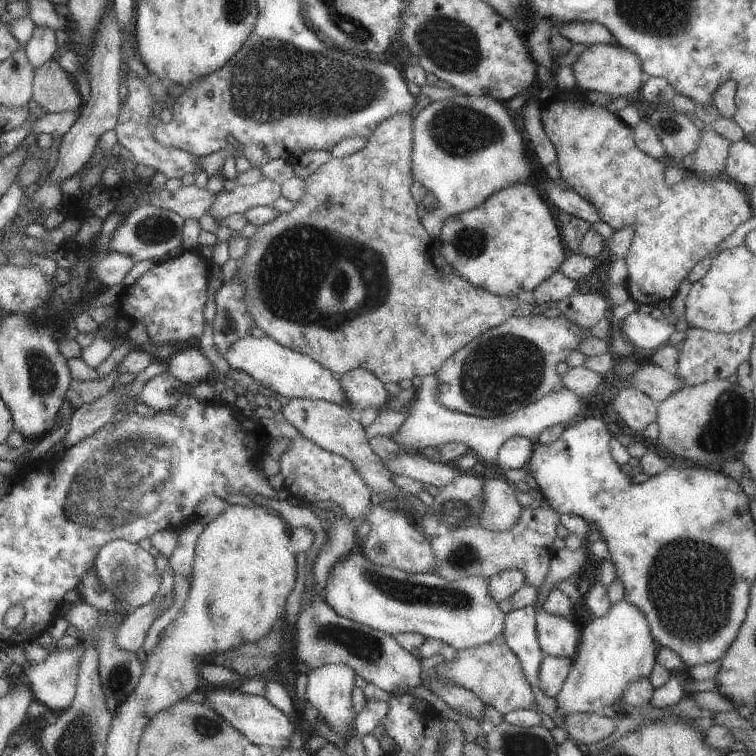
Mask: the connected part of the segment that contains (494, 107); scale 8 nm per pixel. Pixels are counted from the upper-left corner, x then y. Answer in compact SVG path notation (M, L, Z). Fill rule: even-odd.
M461 92L432 101L416 114L412 122L412 174L436 198L436 208L421 218L434 240L448 218L484 204L503 188L530 182L526 178L532 178L532 169L524 156L524 142L510 122L504 103Z

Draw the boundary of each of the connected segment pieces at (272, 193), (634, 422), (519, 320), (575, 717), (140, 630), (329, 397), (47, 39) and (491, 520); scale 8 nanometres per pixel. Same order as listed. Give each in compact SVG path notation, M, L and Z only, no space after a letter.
M265 179L261 182L241 186L238 185L234 190L225 191L224 189L214 198L214 204L210 206L208 214L213 218L226 218L235 212L244 214L245 210L252 206L272 205L281 197L281 184L272 180Z
M634 388L621 389L612 400L614 412L636 436L656 420L659 402Z
M542 314L518 316L512 315L498 326L488 329L472 342L456 351L436 372L439 390L438 402L454 412L469 415L498 418L512 414L520 408L538 402L546 394L564 388L561 377L556 372L556 366L564 362L568 355L579 350L582 341L588 338L586 328L576 326L566 316L545 317Z
M601 712L572 713L566 717L564 729L571 739L589 747L612 735L617 725L614 718Z
M171 590L158 602L148 602L130 611L124 622L118 627L114 644L126 652L138 652L144 642L146 632L157 618L160 618L174 603L174 590Z
M248 333L240 340L234 340L232 346L226 350L224 358L230 368L246 372L252 376L254 382L262 384L282 396L320 399L343 407L348 406L348 402L344 400L346 396L340 388L340 382L334 378L334 374L330 370L322 368L319 362L312 360L308 355L278 344L268 335L256 338Z
M34 26L32 37L23 48L33 71L38 70L40 66L44 66L46 62L50 62L56 48L58 48L56 44L56 31L52 30L52 28Z
M502 478L484 481L479 524L491 531L512 530L523 509L514 490L515 486Z

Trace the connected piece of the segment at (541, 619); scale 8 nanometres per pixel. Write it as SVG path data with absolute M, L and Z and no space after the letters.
M546 610L536 612L536 634L545 656L574 658L581 638L581 626L574 619L548 614Z

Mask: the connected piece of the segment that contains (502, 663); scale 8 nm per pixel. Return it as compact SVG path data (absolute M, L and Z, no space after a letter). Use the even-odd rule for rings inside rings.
M482 644L477 647L468 647L467 649L460 649L454 660L441 661L436 665L436 670L442 678L452 680L454 684L458 684L460 688L466 688L470 692L474 692L486 706L494 708L500 714L508 714L511 710L534 710L540 714L542 721L540 724L552 730L556 726L554 720L546 714L540 712L534 692L532 692L532 684L528 684L522 664L518 660L518 656L504 644Z

